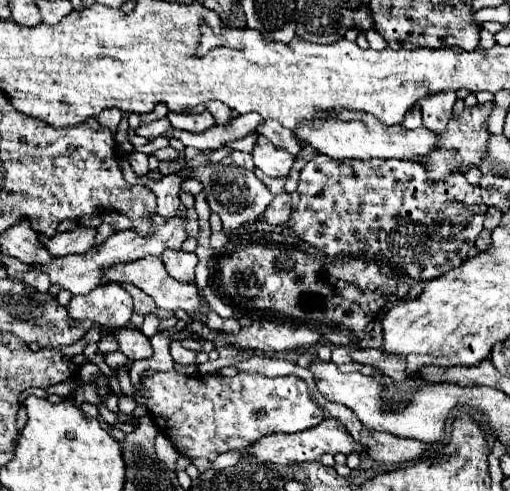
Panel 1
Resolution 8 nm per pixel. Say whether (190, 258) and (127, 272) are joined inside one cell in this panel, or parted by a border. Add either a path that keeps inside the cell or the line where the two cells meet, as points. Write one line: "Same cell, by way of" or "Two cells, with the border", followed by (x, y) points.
Two cells, with the border (160, 256), (169, 275), (174, 277), (174, 280), (195, 284)

